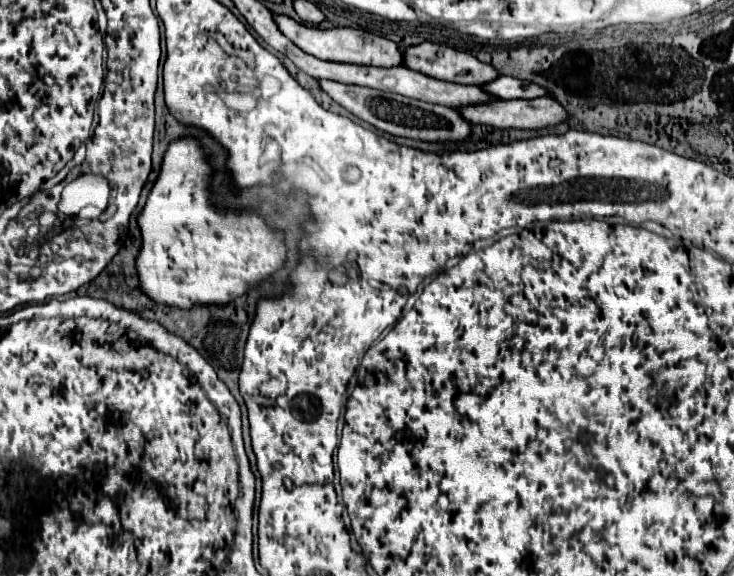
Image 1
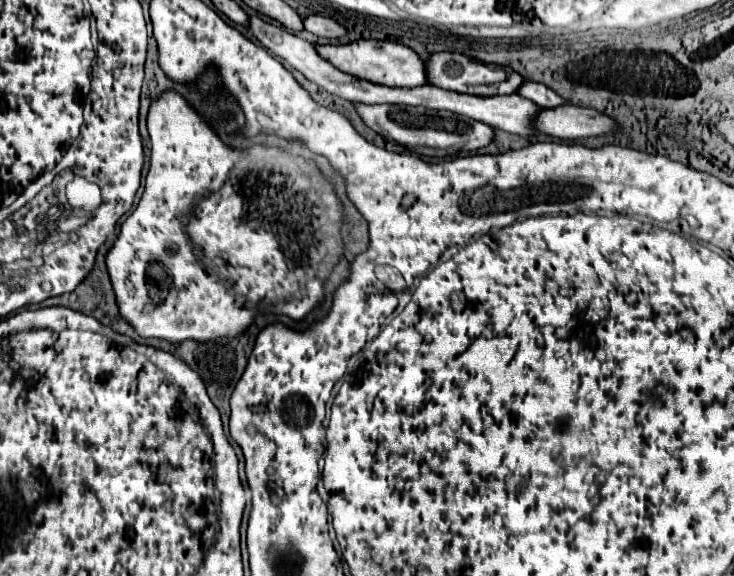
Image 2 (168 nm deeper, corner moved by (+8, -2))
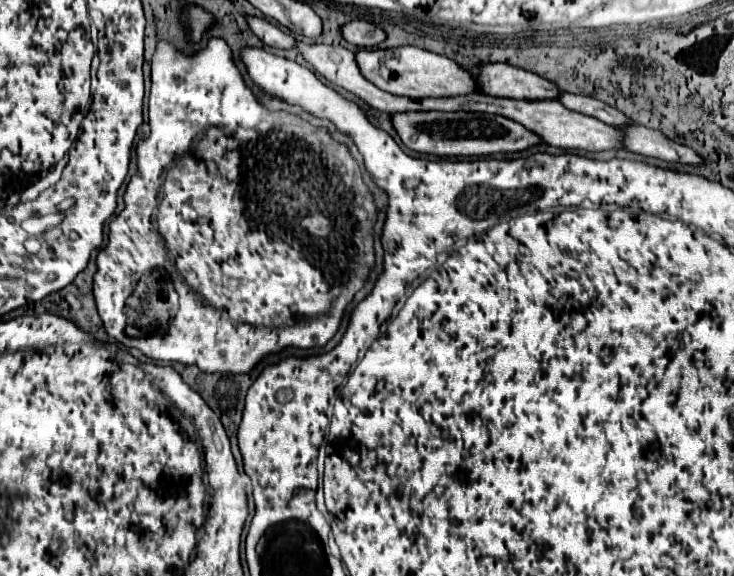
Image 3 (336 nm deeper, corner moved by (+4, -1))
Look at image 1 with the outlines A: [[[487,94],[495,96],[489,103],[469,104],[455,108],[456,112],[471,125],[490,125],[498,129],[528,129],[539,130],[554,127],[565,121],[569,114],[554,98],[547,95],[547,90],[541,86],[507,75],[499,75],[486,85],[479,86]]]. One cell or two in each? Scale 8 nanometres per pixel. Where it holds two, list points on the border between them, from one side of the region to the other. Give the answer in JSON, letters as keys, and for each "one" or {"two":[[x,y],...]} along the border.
{"A":{"two":[[546,95],[530,98],[495,99]]}}

